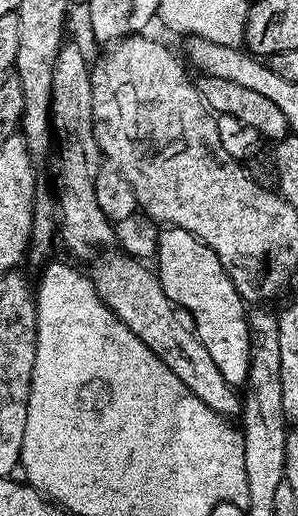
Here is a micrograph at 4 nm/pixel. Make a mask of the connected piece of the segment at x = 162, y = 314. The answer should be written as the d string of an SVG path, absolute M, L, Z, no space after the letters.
M113 251L102 252L92 262L94 265L91 280L101 302L159 360L167 363L167 367L171 367L171 371L175 371L179 379L183 379L183 387L187 387L191 395L203 399L203 403L207 403L211 411L221 414L226 419L232 418L232 413L233 416L240 414L242 398L238 390L229 385L227 379L223 379L223 374L220 373L219 367L215 367L211 354L207 352L207 347L203 347L192 324L184 316L179 315L173 302L167 299L156 272L150 266L148 269L145 266L148 264L144 260L120 251L109 252Z

